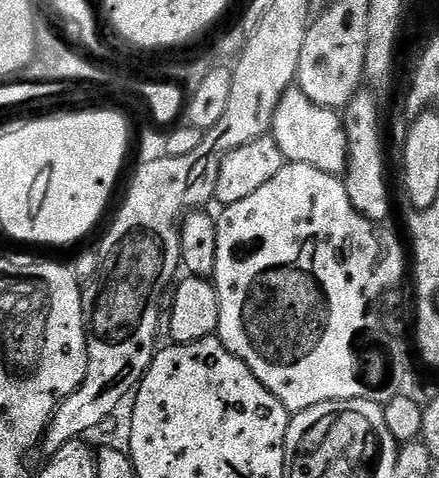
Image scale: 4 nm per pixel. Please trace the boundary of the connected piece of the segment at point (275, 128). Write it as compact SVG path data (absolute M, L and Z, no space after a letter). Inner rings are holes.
M298 86L289 88L282 102L278 102L270 134L274 142L278 142L278 150L282 150L285 161L314 166L314 170L322 170L331 176L340 176L348 167L348 139L341 113L310 102Z

